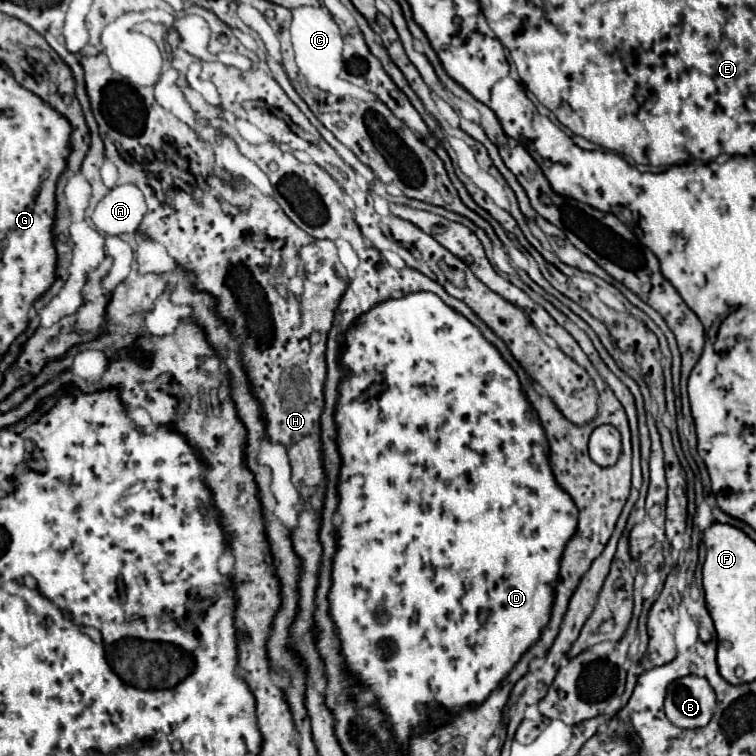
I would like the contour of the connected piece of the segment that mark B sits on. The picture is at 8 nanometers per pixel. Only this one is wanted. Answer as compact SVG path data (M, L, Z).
M684 676L668 686L664 712L678 728L702 728L716 708L716 694L706 678Z

